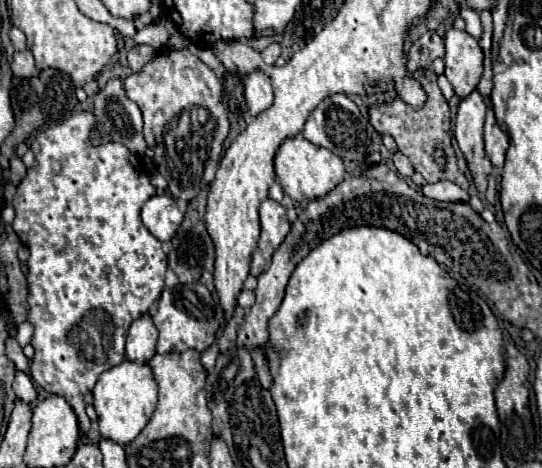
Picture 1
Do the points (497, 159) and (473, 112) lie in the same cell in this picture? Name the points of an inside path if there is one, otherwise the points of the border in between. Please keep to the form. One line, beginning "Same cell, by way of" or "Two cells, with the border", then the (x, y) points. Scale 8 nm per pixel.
Two cells, with the border (487, 108), (483, 126), (483, 136), (486, 155), (488, 156), (488, 159), (490, 159), (490, 161), (492, 162), (493, 168), (495, 170)

